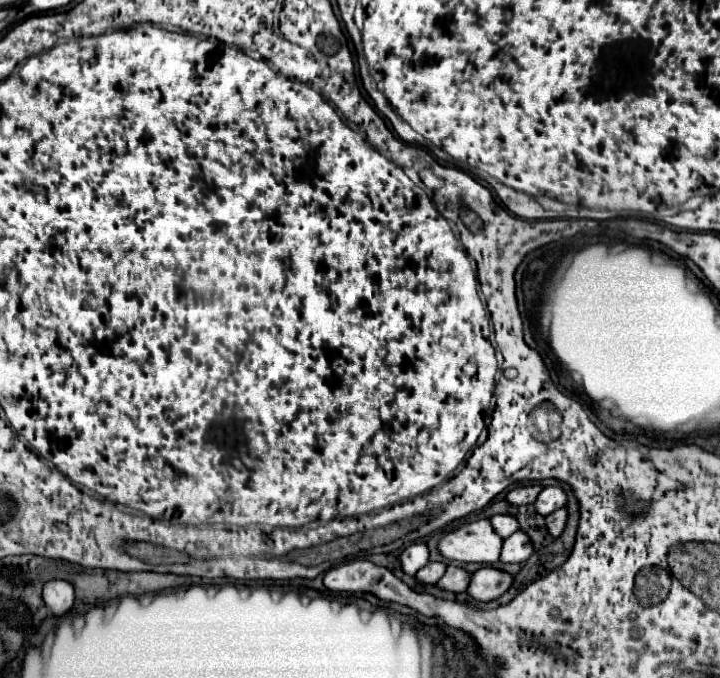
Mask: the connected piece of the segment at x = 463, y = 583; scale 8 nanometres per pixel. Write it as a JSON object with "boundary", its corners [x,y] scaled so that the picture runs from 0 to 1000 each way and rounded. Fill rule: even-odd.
{"boundary":[[[624,833],[615,854],[610,854],[610,866],[621,869],[621,872],[629,872],[629,875],[649,872],[651,860],[654,860],[654,845],[649,839],[632,836],[632,833]]]}

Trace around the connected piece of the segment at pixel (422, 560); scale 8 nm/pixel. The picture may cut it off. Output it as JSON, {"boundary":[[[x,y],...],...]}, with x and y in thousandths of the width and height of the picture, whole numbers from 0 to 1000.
{"boundary":[[[574,801],[557,816],[557,836],[568,848],[576,848],[593,827],[596,827],[596,810],[590,801]]]}

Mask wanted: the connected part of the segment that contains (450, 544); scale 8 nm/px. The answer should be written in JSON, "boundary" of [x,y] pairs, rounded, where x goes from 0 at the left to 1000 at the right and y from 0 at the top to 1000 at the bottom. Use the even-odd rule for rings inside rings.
{"boundary":[[[679,765],[646,771],[610,798],[613,819],[638,830],[688,830],[696,810],[699,792],[690,789]]]}

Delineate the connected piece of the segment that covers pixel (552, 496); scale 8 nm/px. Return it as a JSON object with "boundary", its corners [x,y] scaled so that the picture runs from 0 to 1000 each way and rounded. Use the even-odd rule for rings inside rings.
{"boundary":[[[765,715],[765,718],[757,718],[749,727],[749,733],[743,739],[743,754],[749,760],[760,763],[763,757],[768,757],[768,754],[785,748],[785,745],[788,745],[788,727],[785,727],[785,721],[779,715]]]}

